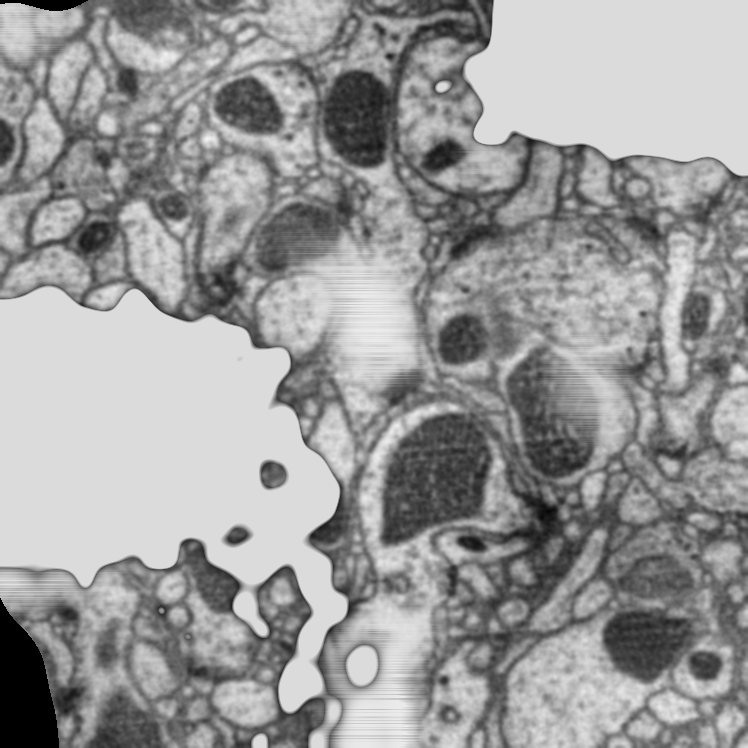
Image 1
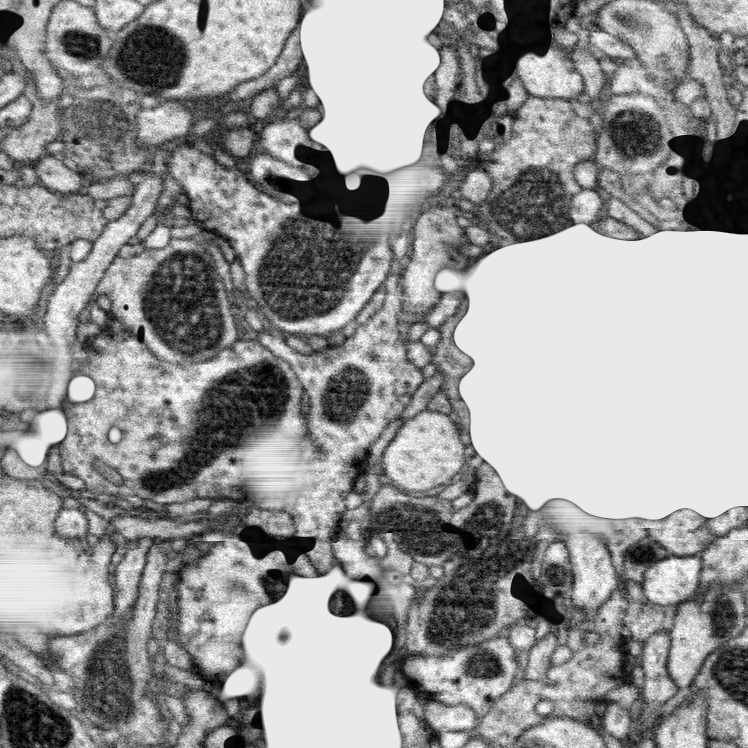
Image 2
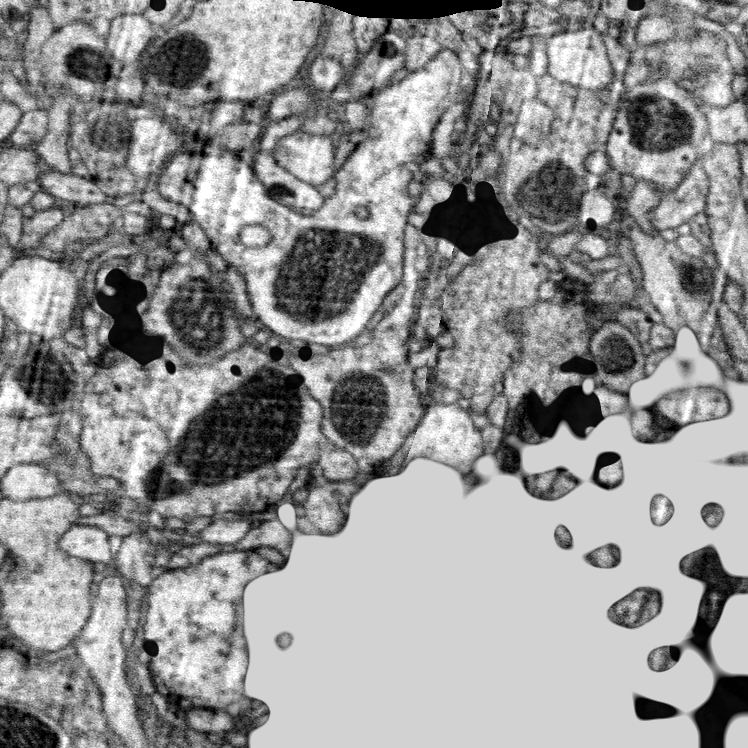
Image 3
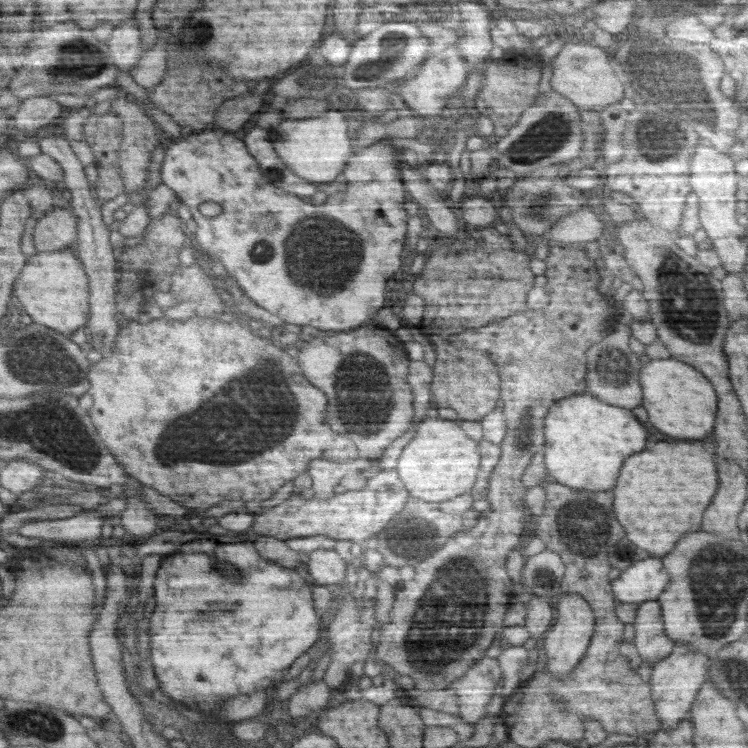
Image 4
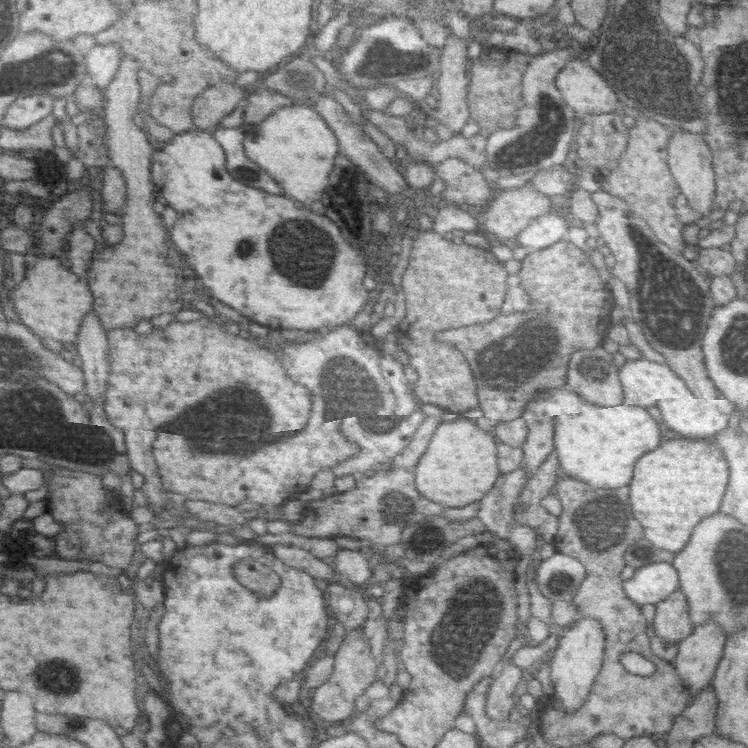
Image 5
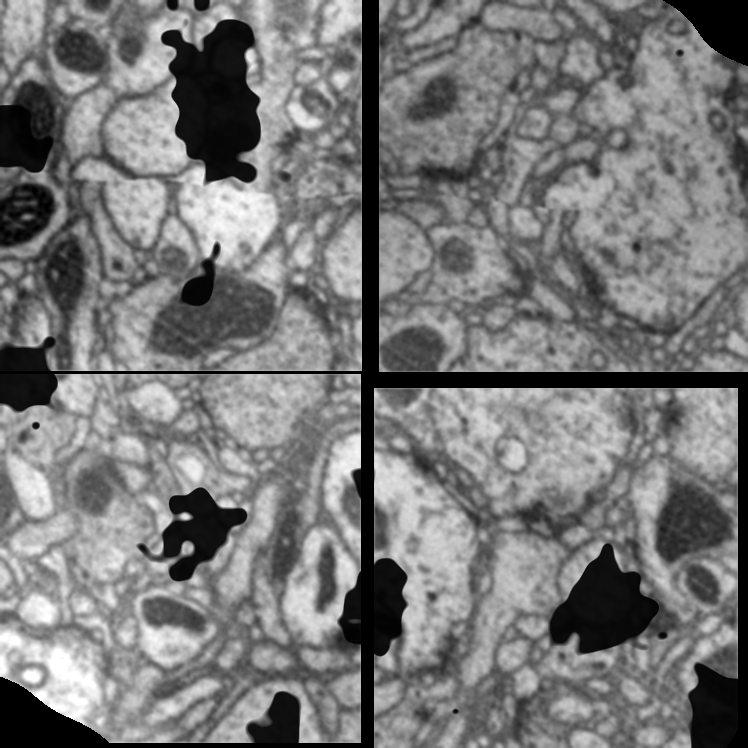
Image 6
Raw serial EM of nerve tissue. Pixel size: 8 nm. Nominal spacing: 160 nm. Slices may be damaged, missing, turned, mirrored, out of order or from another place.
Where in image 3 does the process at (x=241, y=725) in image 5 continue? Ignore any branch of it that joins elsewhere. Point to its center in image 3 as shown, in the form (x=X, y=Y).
(x=209, y=628)

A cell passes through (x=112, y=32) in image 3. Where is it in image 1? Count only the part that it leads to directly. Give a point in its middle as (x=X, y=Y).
(x=672, y=710)

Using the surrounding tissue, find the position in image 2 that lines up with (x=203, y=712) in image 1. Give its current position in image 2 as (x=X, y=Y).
(x=582, y=69)

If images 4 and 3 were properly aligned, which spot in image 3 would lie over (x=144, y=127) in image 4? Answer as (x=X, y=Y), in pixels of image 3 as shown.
(x=141, y=140)

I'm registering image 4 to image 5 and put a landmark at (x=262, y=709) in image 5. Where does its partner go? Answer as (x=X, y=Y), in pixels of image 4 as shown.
(x=245, y=709)

